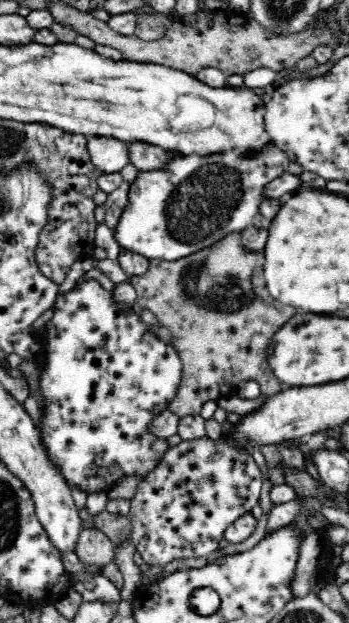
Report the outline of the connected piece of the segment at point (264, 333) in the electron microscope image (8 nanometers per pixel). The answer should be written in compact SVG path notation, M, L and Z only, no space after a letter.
M231 232L227 235L214 246L178 260L149 259L149 267L144 274L128 278L128 282L137 292L137 309L150 310L160 324L172 333L169 345L179 354L182 361L182 380L167 410L180 417L200 413L205 402L217 401L233 394L240 382L258 381L261 394L267 397L285 389L270 369L266 348L272 336L296 314L296 310L278 304L278 300L268 294L266 282L262 280L264 254L247 250L238 240L242 238L241 232Z

